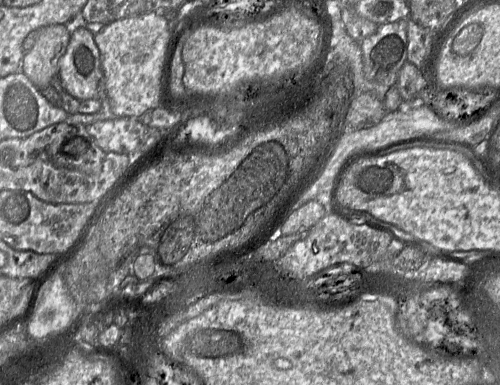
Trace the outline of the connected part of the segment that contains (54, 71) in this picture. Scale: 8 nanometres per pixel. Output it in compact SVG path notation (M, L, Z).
M63 24L41 27L33 47L22 59L22 72L39 89L50 85L59 72L59 61L66 52L70 32Z

